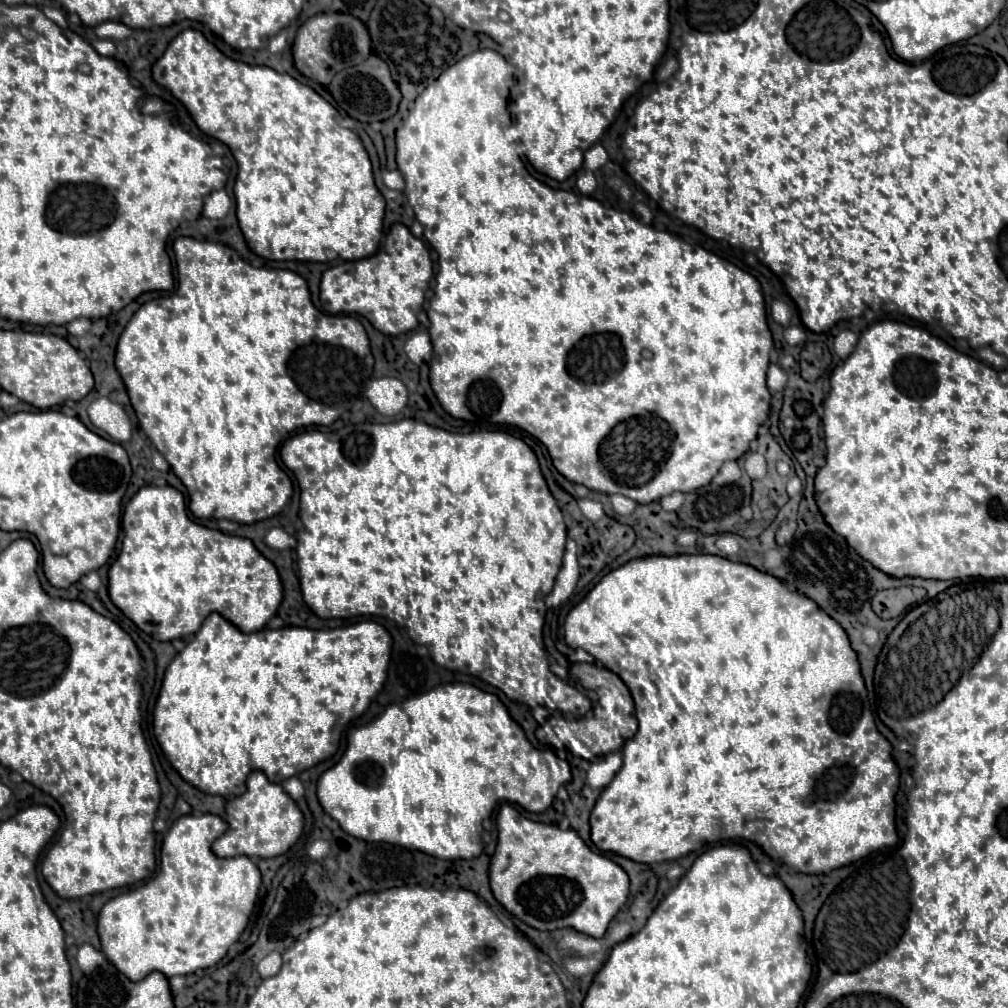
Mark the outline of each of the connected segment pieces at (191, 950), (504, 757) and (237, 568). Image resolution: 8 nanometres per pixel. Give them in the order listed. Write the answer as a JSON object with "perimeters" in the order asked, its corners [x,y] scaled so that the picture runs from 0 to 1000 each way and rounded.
{"perimeters":[[[[186,808],[186,810],[180,810],[180,812],[170,819],[170,823],[166,825],[166,829],[164,829],[164,833],[162,833],[162,839],[160,839],[160,861],[158,861],[156,869],[150,871],[148,875],[144,875],[142,879],[132,881],[132,883],[120,887],[120,889],[108,893],[108,895],[100,901],[98,913],[96,913],[96,925],[98,925],[98,931],[100,931],[100,942],[102,942],[104,948],[116,958],[116,962],[122,964],[128,972],[142,972],[146,966],[150,966],[150,964],[154,964],[154,962],[156,962],[156,964],[162,964],[166,970],[176,968],[176,966],[182,966],[182,968],[191,966],[191,964],[197,962],[197,960],[213,958],[213,956],[225,946],[227,938],[237,933],[239,925],[243,923],[243,919],[245,919],[245,915],[247,915],[247,909],[249,909],[251,899],[253,899],[253,893],[255,893],[255,885],[257,885],[257,879],[259,879],[259,865],[257,865],[257,861],[253,859],[253,855],[247,853],[247,849],[217,851],[217,849],[211,847],[209,837],[211,837],[223,823],[225,823],[223,813],[221,813],[219,810],[215,810],[215,808],[199,808],[199,810],[189,810],[189,808]]],[[[439,679],[434,681],[422,688],[415,688],[412,692],[406,692],[400,698],[390,698],[386,700],[372,716],[364,718],[364,720],[351,721],[344,728],[344,742],[338,750],[338,754],[328,760],[324,766],[320,766],[320,770],[314,776],[314,792],[318,794],[320,804],[332,812],[336,815],[336,819],[358,833],[364,835],[386,835],[386,837],[396,837],[402,841],[410,841],[410,843],[418,843],[426,849],[438,851],[438,853],[465,853],[465,851],[473,851],[479,845],[478,825],[479,813],[487,810],[489,802],[495,796],[509,796],[515,798],[517,802],[525,804],[525,806],[539,806],[541,802],[545,802],[545,798],[549,796],[555,780],[566,775],[566,761],[561,754],[553,751],[551,746],[547,744],[533,744],[521,730],[519,722],[507,712],[507,708],[503,706],[501,698],[485,687],[475,685],[469,679]]],[[[142,482],[124,502],[122,530],[120,550],[108,563],[108,591],[126,613],[160,637],[193,629],[209,607],[221,609],[239,627],[261,625],[281,595],[273,560],[247,534],[221,530],[191,518],[186,510],[184,492],[172,482]]]]}

